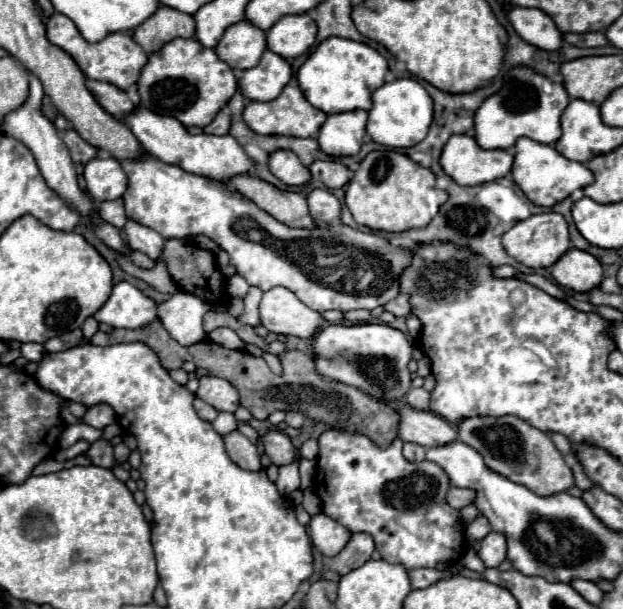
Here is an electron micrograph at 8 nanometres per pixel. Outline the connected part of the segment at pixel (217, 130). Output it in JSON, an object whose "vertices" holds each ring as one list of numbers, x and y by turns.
{"vertices":[[219,111,217,117,207,127,203,127,203,131,213,133,213,135,225,135,229,131,229,123,231,123,231,117,227,113]]}

